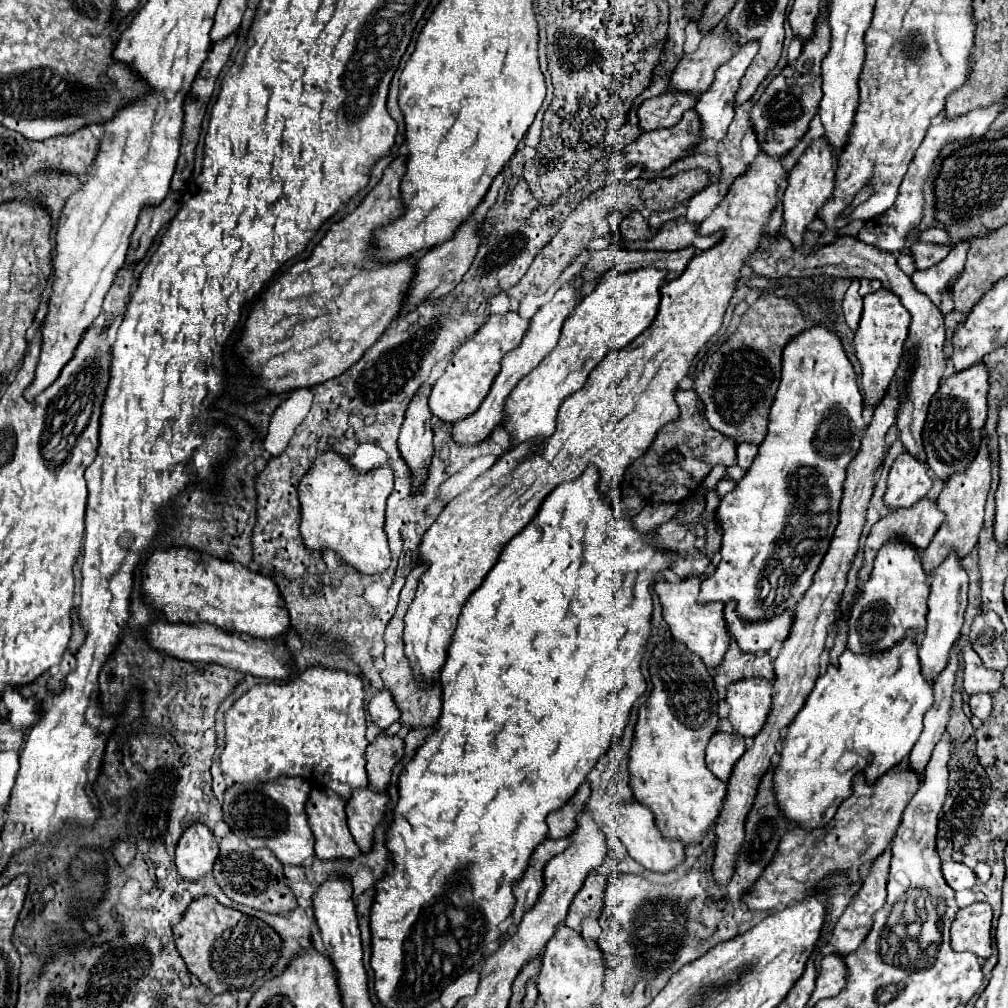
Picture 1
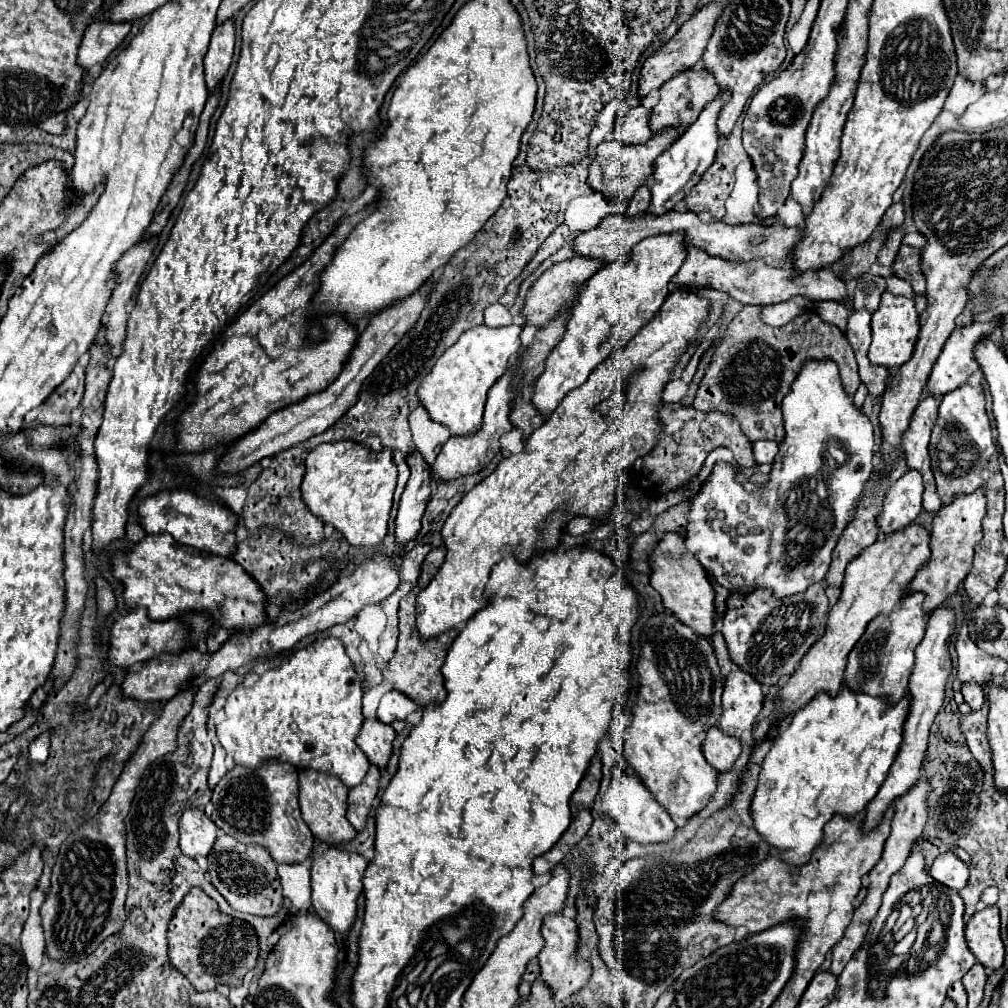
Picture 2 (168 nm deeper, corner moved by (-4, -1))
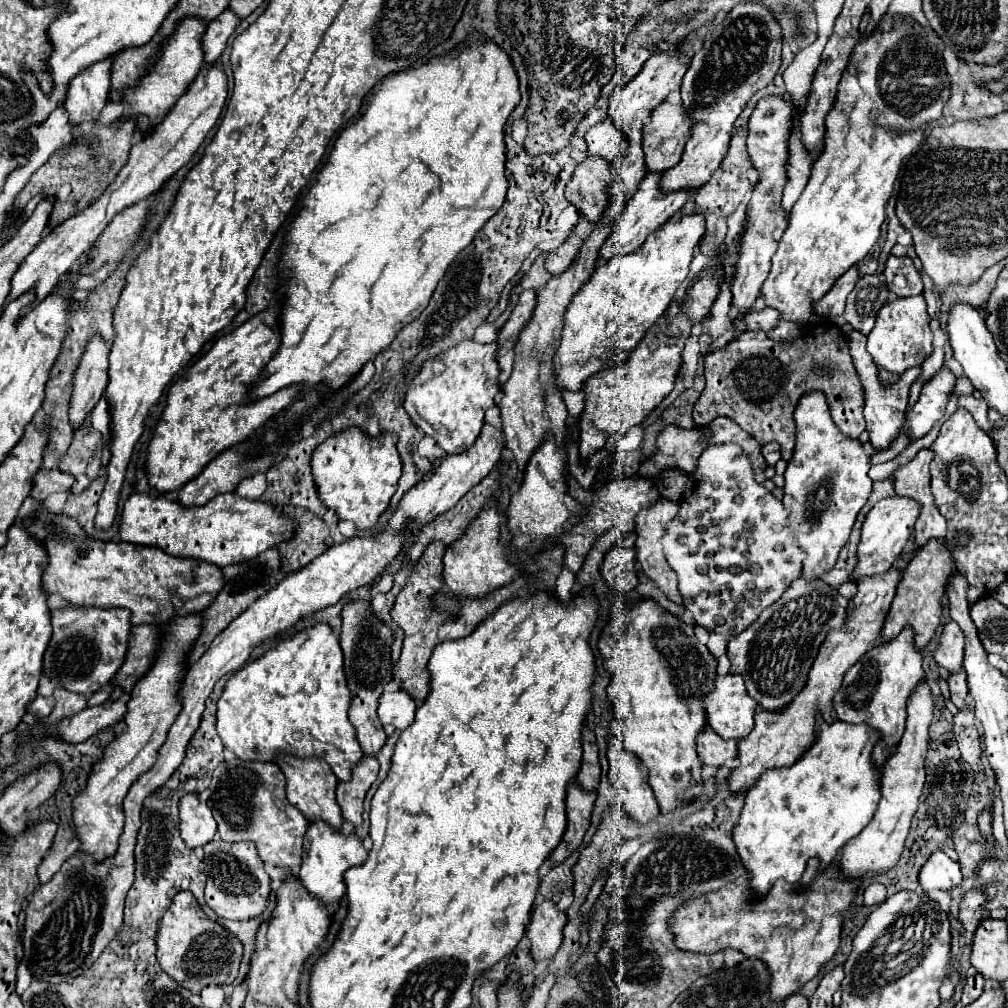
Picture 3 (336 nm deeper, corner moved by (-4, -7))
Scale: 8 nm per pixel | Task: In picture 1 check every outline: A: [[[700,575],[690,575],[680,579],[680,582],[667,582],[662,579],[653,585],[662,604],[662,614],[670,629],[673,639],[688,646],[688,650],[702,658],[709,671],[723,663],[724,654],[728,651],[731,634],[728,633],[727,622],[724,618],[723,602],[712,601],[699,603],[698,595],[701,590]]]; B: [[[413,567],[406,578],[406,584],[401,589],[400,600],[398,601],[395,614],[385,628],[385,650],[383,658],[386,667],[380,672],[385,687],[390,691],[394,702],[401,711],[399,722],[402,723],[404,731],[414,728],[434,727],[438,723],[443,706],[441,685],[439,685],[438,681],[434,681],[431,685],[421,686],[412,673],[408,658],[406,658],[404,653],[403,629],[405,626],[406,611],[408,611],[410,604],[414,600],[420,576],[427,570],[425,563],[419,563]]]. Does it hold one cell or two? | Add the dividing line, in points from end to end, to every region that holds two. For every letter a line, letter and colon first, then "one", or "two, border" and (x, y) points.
A: one
B: one

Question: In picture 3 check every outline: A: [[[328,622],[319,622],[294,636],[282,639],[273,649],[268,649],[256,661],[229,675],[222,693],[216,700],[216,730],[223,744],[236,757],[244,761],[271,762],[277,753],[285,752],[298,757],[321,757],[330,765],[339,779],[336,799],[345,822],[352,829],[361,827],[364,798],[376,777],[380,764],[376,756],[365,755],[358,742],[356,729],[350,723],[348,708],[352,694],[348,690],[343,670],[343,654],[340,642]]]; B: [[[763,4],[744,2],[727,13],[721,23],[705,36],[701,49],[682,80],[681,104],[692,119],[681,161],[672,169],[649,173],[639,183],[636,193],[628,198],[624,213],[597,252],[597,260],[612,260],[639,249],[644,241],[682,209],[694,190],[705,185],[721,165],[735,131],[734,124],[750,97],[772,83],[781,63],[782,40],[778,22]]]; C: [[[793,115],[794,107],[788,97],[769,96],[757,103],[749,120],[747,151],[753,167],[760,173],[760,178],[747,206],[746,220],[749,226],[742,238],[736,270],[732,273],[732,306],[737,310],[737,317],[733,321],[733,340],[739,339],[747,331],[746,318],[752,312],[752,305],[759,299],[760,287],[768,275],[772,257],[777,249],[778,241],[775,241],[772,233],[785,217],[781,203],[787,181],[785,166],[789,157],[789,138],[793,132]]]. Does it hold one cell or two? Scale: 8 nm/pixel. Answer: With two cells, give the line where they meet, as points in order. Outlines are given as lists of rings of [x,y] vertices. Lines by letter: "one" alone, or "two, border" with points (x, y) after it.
A: two, border (364, 753), (351, 768), (350, 776), (339, 781)
B: two, border (661, 174), (658, 185), (664, 192), (681, 188), (693, 190)
C: one

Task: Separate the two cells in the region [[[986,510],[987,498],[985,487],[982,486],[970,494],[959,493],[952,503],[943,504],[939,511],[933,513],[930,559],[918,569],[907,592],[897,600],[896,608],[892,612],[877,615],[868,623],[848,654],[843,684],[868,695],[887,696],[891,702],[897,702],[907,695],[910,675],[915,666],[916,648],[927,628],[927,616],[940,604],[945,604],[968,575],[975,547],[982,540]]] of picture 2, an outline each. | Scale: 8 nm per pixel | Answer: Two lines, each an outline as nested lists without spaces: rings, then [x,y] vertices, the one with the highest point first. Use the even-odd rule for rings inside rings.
[[[985,487],[973,493],[959,493],[952,503],[943,504],[939,511],[933,513],[930,534],[930,559],[918,569],[907,590],[920,591],[925,595],[924,612],[929,615],[940,604],[945,604],[948,597],[956,592],[966,575],[968,575],[975,553],[975,547],[983,536],[983,519],[987,510]]]
[[[920,591],[904,592],[897,600],[892,612],[882,613],[872,619],[856,645],[850,651],[845,667],[843,684],[851,689],[868,693],[868,695],[883,695],[897,702],[907,695],[910,675],[915,666],[915,652],[927,628],[927,613],[923,604],[925,595]]]

